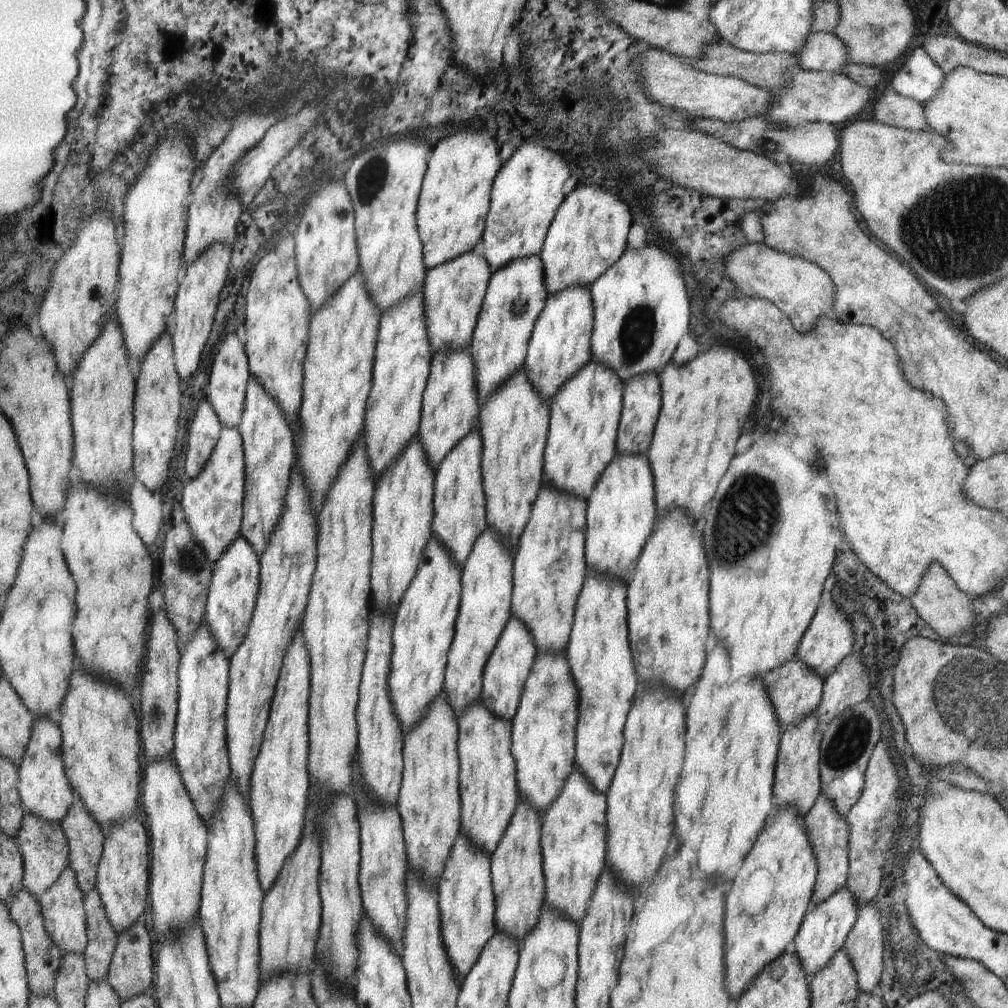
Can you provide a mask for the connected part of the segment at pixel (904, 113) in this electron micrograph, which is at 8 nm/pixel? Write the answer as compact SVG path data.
M888 87L873 101L872 113L876 121L910 131L929 128L922 106L916 100L905 98Z

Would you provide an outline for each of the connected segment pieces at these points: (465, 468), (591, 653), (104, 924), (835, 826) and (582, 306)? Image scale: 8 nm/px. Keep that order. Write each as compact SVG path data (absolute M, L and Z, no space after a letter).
M472 430L447 455L436 470L434 486L434 534L458 564L464 567L478 538L488 530L486 491L483 480L484 442L479 431Z
M588 570L565 656L580 696L576 768L607 794L622 758L628 714L641 684L630 647L627 582Z
M95 889L83 894L88 924L87 932L90 938L84 958L92 983L107 980L112 958L118 945L118 934L111 924L99 891Z
M823 796L815 799L813 806L805 813L802 824L806 831L806 839L810 843L817 869L813 892L810 896L809 908L822 903L844 886L848 869L847 858L847 823L845 817L834 811L832 804Z
M572 286L546 300L542 316L539 317L531 337L525 368L549 408L554 403L556 394L592 361L594 322L591 287Z

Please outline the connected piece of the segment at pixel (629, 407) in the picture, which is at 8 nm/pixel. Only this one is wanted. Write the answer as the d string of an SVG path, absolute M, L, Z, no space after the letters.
M659 374L639 375L626 384L622 420L618 430L619 455L645 455L654 441L658 418L662 412L662 383Z

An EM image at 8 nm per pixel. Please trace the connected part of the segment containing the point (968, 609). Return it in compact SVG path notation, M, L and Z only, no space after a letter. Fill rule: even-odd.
M938 562L929 564L919 579L914 593L907 600L915 609L917 616L941 638L947 638L963 631L971 631L974 626L971 623L974 620L971 597L955 586Z

